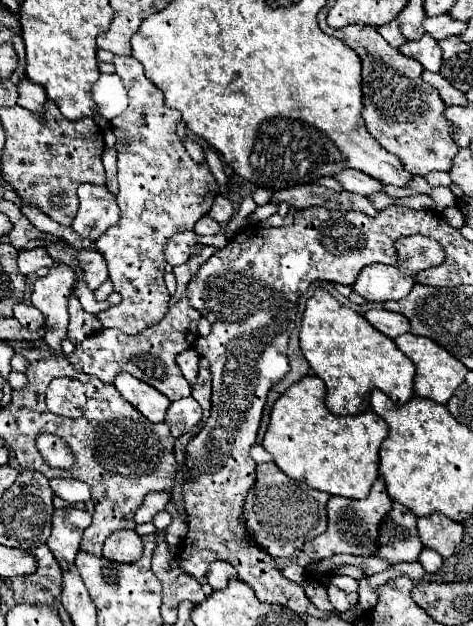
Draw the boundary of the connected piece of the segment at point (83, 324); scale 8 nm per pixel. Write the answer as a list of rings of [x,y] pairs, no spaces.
[[[70,295],[70,325],[68,325],[68,339],[78,345],[86,337],[100,333],[104,327],[100,327],[100,321],[96,315],[86,313],[78,301],[78,297]]]

